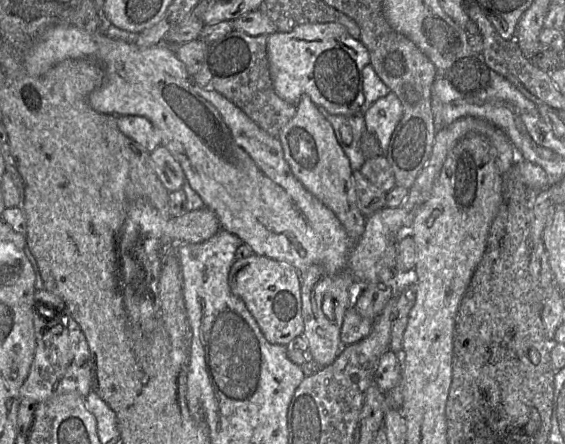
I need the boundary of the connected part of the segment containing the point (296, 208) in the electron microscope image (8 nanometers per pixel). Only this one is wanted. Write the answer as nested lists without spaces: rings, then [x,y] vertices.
[[[55,25],[44,31],[29,48],[23,68],[26,74],[38,77],[64,60],[81,58],[96,60],[104,71],[102,84],[87,97],[88,104],[93,110],[106,115],[147,118],[160,137],[160,145],[167,148],[180,164],[185,180],[205,206],[216,214],[221,227],[240,238],[255,254],[272,258],[299,272],[317,264],[331,275],[352,277],[352,284],[369,285],[380,281],[394,281],[398,242],[403,235],[409,235],[408,230],[419,209],[431,196],[448,153],[460,139],[469,133],[484,136],[495,149],[497,167],[502,175],[518,161],[516,148],[503,130],[482,118],[461,117],[436,132],[431,156],[409,189],[404,202],[395,208],[384,207],[366,217],[363,234],[358,240],[353,241],[333,211],[308,192],[293,175],[284,158],[279,139],[261,129],[221,94],[199,87],[194,78],[188,74],[183,62],[178,59],[175,48],[164,44],[141,48],[135,44],[112,39],[105,31],[89,33],[76,26]]]

